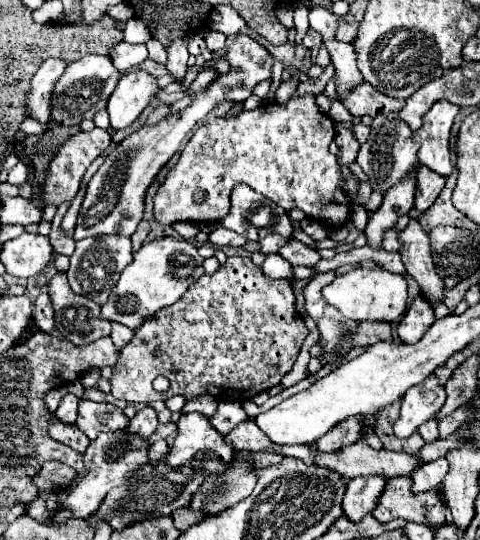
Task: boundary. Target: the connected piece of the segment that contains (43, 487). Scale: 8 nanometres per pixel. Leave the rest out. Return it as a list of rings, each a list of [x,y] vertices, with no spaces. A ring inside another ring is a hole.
[[[49,461],[43,471],[39,475],[33,477],[33,483],[37,485],[39,491],[51,491],[53,487],[61,487],[61,485],[69,485],[75,479],[75,471],[69,469],[63,463],[57,461]]]

